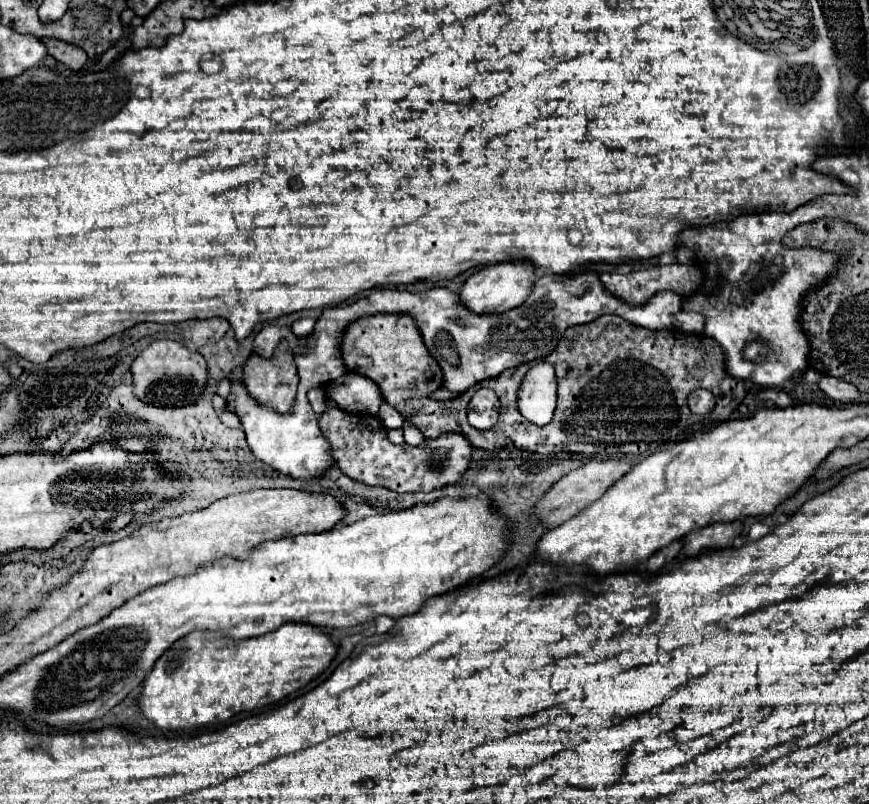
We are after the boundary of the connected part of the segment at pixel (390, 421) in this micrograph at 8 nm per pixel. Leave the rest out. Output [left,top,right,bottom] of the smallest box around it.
[379,402,404,428]

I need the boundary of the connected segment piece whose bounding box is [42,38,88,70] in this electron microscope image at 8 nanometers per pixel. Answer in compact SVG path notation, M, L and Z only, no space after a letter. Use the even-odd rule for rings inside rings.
M42 38L42 42L48 48L48 54L54 56L66 68L70 68L70 70L82 70L84 68L88 56L82 48L68 44L64 40L56 40L56 38Z

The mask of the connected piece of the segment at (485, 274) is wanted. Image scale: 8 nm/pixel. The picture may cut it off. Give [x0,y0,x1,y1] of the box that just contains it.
[458,262,534,314]

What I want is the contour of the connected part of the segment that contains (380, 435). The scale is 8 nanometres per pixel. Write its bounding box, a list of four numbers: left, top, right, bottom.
[320,408,472,492]

